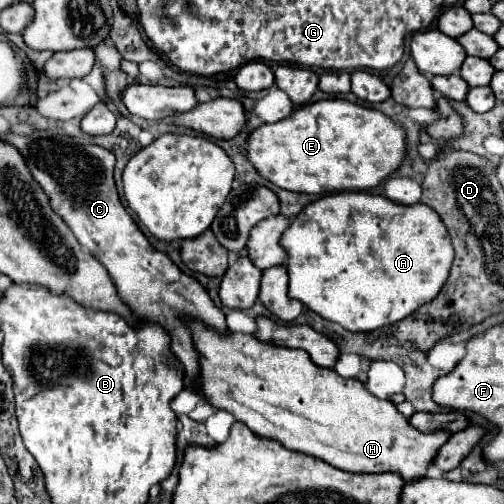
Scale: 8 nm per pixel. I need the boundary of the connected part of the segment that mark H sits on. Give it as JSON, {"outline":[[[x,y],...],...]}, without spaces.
{"outline":[[[186,319],[192,329],[196,349],[200,351],[200,389],[198,393],[216,409],[228,411],[236,421],[246,423],[254,433],[276,439],[284,447],[300,453],[314,455],[326,463],[352,471],[352,473],[384,473],[392,471],[404,479],[416,479],[430,467],[436,449],[440,449],[450,433],[434,431],[420,433],[408,425],[408,421],[398,413],[396,405],[388,399],[378,399],[372,395],[364,383],[358,379],[344,379],[334,369],[316,367],[304,351],[288,351],[288,347],[276,347],[258,341],[254,335],[228,333],[218,335],[200,321]]]}

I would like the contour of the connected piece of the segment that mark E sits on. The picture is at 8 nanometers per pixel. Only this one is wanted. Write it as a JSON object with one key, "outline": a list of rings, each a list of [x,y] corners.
{"outline":[[[346,99],[296,107],[290,117],[250,133],[248,159],[274,185],[298,193],[366,191],[386,181],[406,159],[406,129],[378,109]]]}

